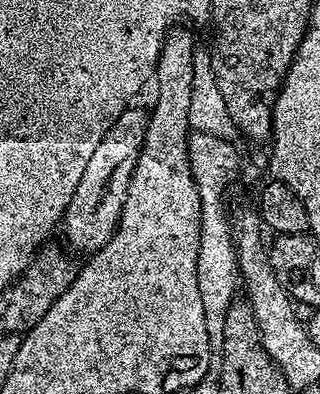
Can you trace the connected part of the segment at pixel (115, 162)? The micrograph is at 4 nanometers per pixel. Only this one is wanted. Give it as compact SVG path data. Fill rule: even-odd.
M129 107L121 115L117 115L113 127L103 133L101 144L93 151L89 164L81 174L81 183L77 183L77 191L73 191L73 199L69 199L69 207L63 212L61 233L63 229L68 243L76 249L76 254L90 255L105 247L119 225L131 186L131 176L145 143L149 116L146 108L135 108Z

